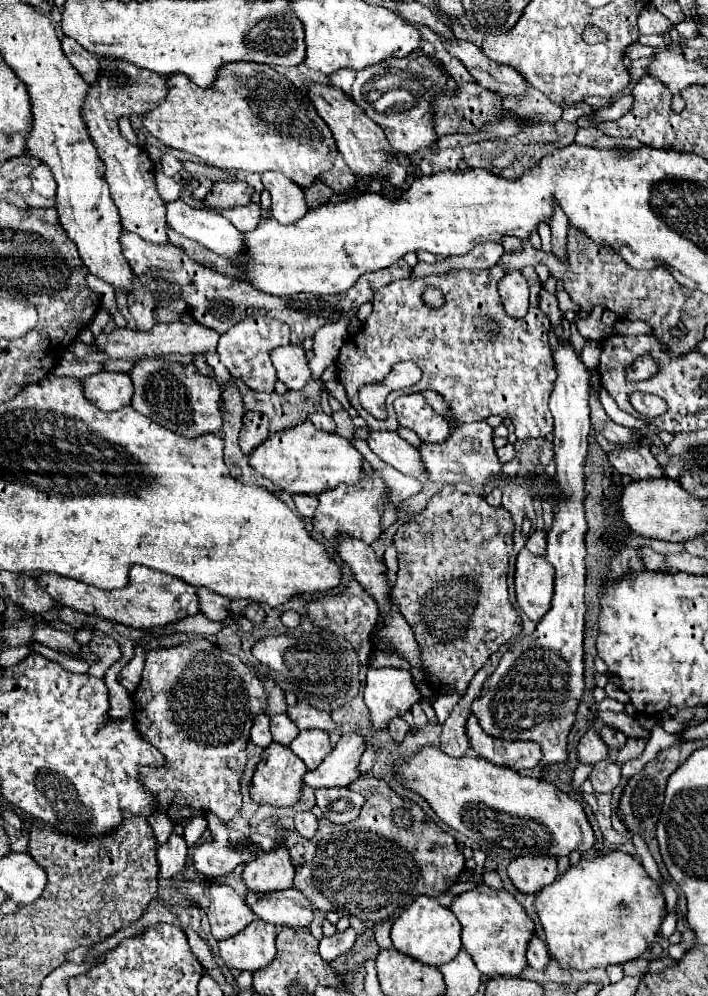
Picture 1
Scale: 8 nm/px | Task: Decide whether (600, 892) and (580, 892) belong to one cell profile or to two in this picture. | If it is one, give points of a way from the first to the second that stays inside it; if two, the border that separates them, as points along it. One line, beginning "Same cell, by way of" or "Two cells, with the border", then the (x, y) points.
Same cell, by way of (590, 893)

